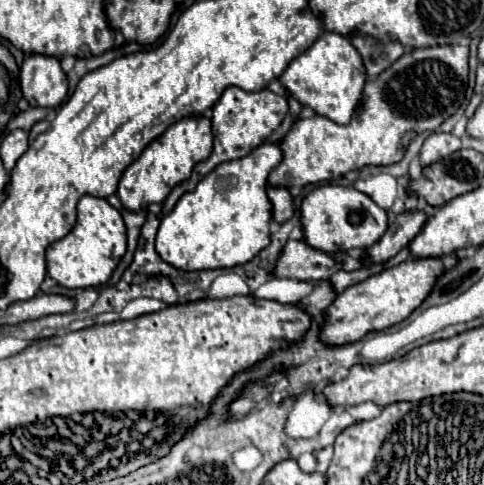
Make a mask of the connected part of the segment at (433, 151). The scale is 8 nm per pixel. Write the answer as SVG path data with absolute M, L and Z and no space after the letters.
M432 132L420 150L422 166L432 164L432 160L440 160L456 150L460 150L460 138L450 132Z

